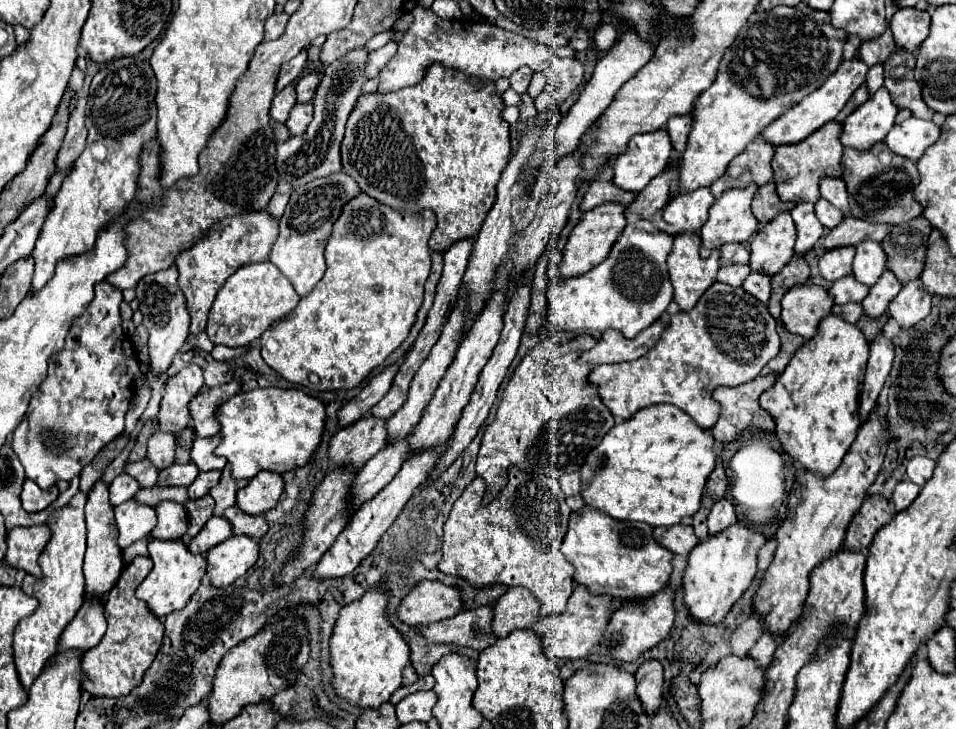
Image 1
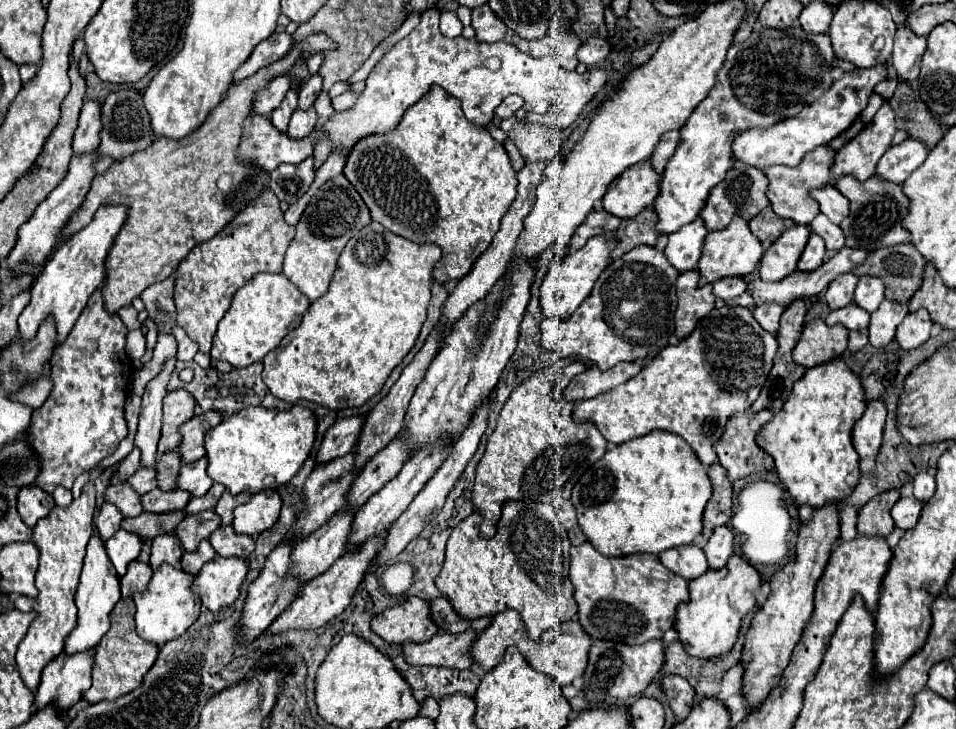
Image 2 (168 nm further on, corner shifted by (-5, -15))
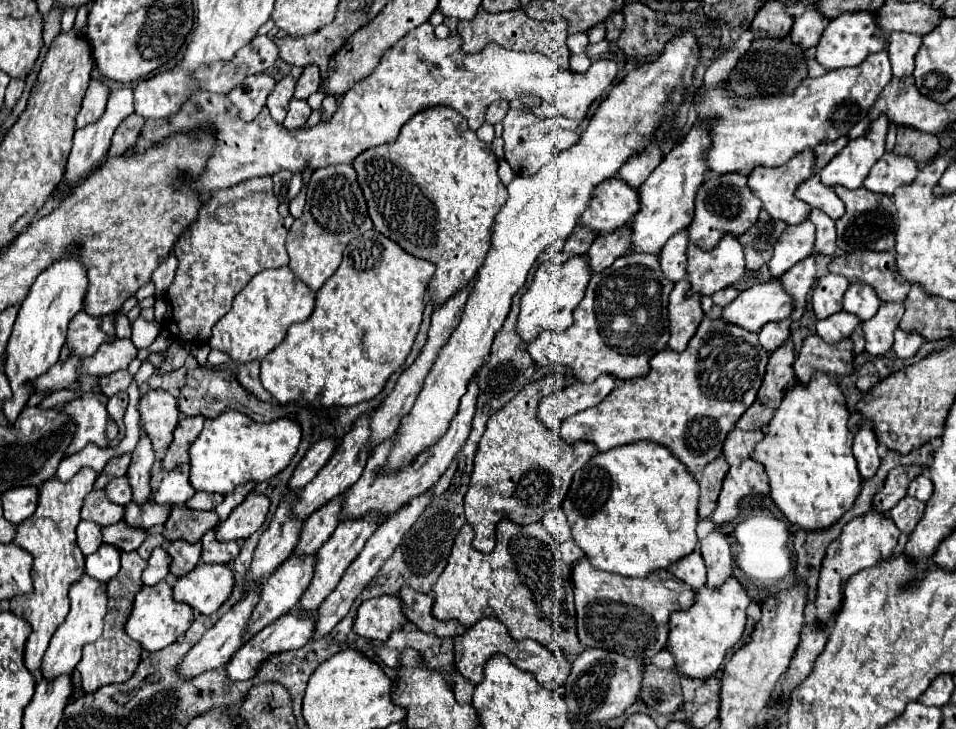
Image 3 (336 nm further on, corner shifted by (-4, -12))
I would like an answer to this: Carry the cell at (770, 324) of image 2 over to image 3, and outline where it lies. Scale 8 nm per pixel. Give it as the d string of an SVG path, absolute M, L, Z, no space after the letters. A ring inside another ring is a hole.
M789 317L783 319L783 321L777 321L777 323L767 323L761 331L759 331L759 341L761 341L761 347L765 347L767 353L773 353L775 349L779 349L787 337L789 337Z

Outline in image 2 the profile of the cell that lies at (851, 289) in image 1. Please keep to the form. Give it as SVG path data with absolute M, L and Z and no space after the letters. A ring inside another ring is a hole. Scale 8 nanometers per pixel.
M848 304L846 308L838 308L838 310L832 310L828 316L826 316L826 324L844 324L848 330L860 330L860 328L866 328L868 326L868 318L870 314L868 312L862 312L862 308L858 308L858 304Z

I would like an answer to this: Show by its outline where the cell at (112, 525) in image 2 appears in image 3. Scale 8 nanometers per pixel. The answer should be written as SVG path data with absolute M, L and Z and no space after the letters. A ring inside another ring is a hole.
M81 521L77 525L77 547L81 549L81 553L87 557L95 553L99 545L101 545L101 527L93 525L91 521Z

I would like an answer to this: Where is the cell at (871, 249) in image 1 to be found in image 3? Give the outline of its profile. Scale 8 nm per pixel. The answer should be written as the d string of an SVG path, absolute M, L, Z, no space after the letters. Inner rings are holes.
M861 283L851 285L843 297L843 311L857 315L861 321L871 319L877 313L879 305L881 301L875 295L875 291L869 285L861 285Z

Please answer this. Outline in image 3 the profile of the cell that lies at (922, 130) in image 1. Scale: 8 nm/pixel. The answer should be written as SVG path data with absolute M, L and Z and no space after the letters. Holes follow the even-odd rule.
M885 153L869 171L863 187L873 193L893 195L897 187L909 185L917 177L917 165L909 157Z

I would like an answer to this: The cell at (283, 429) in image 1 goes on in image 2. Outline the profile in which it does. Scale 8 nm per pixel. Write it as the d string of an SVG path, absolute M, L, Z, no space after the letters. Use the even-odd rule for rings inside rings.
M262 406L244 408L206 432L208 476L206 458L184 464L178 476L178 488L188 490L192 496L204 496L214 482L224 484L232 494L256 494L288 484L314 448L316 426L314 414L302 406L292 406L290 410L268 410Z

